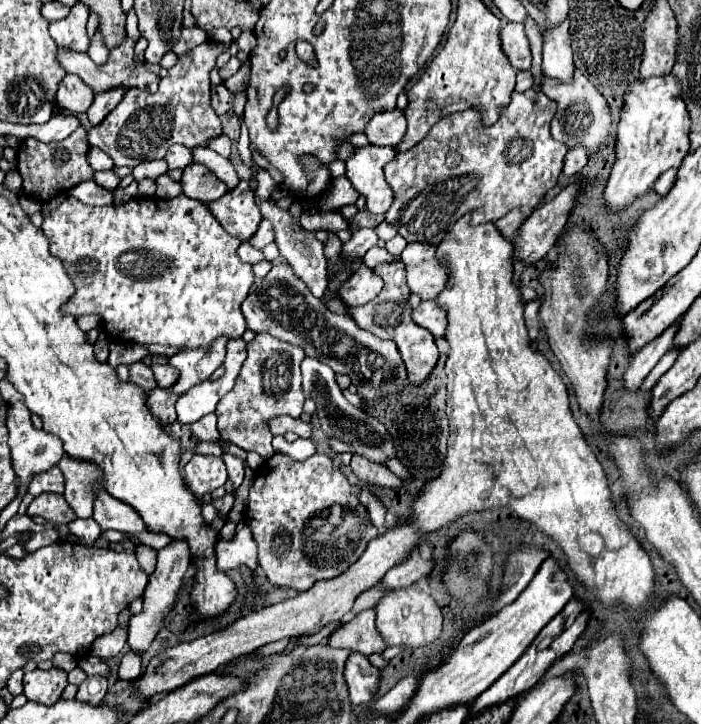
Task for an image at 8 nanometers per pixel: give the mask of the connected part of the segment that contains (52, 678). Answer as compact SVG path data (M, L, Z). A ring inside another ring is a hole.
M49 668L49 670L33 670L25 672L25 696L31 702L37 704L53 704L55 700L61 698L63 688L67 686L67 672L61 668Z

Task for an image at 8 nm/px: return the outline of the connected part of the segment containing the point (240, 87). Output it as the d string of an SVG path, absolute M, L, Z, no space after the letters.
M248 62L241 65L240 69L232 77L224 81L224 84L233 93L245 91L250 79L250 66Z

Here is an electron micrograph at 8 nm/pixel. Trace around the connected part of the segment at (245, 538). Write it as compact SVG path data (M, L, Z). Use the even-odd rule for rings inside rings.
M245 522L237 524L237 534L231 542L219 540L215 544L215 560L217 568L223 572L235 570L239 566L249 566L251 570L257 568L257 546Z

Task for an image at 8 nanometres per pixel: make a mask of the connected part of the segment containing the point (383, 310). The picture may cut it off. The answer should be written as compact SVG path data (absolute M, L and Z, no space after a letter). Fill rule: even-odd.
M383 262L379 266L375 266L375 270L379 270L379 276L385 280L385 288L381 290L381 294L373 302L369 302L365 306L359 306L359 308L353 308L351 318L361 328L365 328L367 332L373 332L379 338L393 340L397 344L401 356L403 356L409 380L413 384L419 384L427 378L427 374L433 370L433 366L437 362L439 352L437 352L435 338L433 338L433 334L429 334L429 330L417 326L411 318L411 310L409 310L409 304L407 304L409 288L405 284L405 266L403 266L403 262Z

